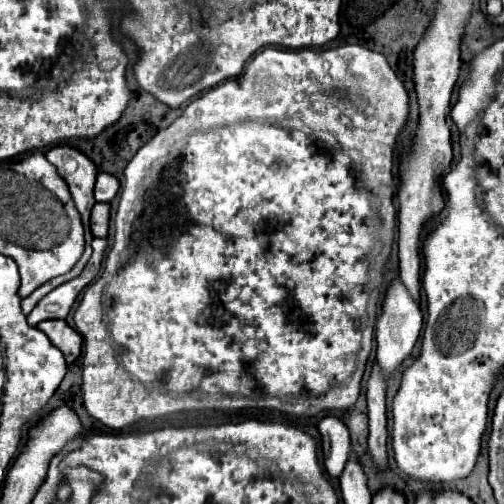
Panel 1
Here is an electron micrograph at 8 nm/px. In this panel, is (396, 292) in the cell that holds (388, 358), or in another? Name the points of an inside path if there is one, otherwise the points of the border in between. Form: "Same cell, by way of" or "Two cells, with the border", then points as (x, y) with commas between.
Same cell, by way of (386, 336)

